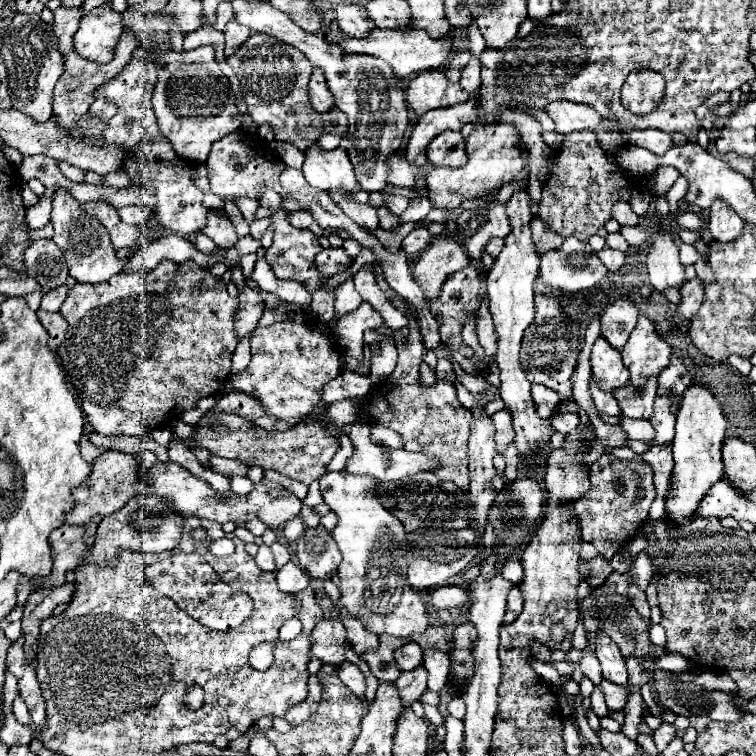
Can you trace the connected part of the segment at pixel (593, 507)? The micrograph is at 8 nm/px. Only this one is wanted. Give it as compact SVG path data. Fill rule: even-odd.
M604 454L591 465L589 478L592 488L578 502L574 502L574 512L580 518L582 540L592 542L600 550L600 554L610 560L624 548L626 540L642 528L642 524L646 522L644 518L648 518L650 504L656 498L652 472L642 458L624 462L612 454ZM612 480L624 480L624 484L628 484L626 492L616 492L616 488L612 488ZM638 492L642 492L642 496L638 496Z

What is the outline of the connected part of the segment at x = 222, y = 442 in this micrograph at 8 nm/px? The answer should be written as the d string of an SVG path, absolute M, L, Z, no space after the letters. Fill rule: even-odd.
M212 414L202 416L198 422L198 430L192 440L182 440L186 446L202 446L212 454L222 458L236 458L248 466L262 466L264 470L276 470L288 478L294 478L306 486L310 482L322 478L328 462L340 448L338 436L334 436L320 420L312 420L308 424L298 424L286 432L264 432L262 428L252 428L252 424L244 424L240 416Z

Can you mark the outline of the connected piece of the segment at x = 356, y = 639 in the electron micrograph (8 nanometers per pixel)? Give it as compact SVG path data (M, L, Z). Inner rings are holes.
M346 614L342 616L342 624L348 632L348 642L352 644L352 650L356 654L366 654L366 652L374 652L378 648L378 636L368 632L360 620L352 620Z

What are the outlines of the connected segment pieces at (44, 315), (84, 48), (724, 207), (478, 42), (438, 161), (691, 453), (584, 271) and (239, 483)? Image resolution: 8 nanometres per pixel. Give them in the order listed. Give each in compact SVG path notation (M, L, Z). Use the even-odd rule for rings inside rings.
M40 308L36 314L38 314L38 320L42 322L42 326L44 326L44 328L48 330L48 334L50 334L48 346L50 346L52 350L56 350L56 348L64 342L64 334L66 334L66 328L68 328L66 320L62 318L60 312L46 312L46 310L42 310L42 308Z
M104 2L80 20L80 28L74 34L74 48L86 60L106 64L114 56L120 34L120 14Z
M716 200L716 204L712 204L710 208L708 228L718 242L732 242L744 232L744 222L728 204Z
M472 24L470 27L477 27L476 29L471 29L468 34L468 40L470 43L469 52L471 55L479 58L480 55L484 52L486 47L485 39L483 38L478 26Z
M442 132L428 144L428 162L432 166L460 168L466 164L464 140L460 132Z
M690 386L682 394L682 406L676 418L676 436L672 440L674 452L674 482L670 484L666 514L674 524L684 524L692 518L698 502L704 498L708 488L724 476L722 464L722 440L726 434L726 418L714 394L704 386Z
M566 238L560 248L540 254L542 282L562 292L588 290L596 286L606 272L606 266L590 244L576 238Z
M233 476L230 483L231 489L240 496L249 494L254 487L254 484L247 477Z

